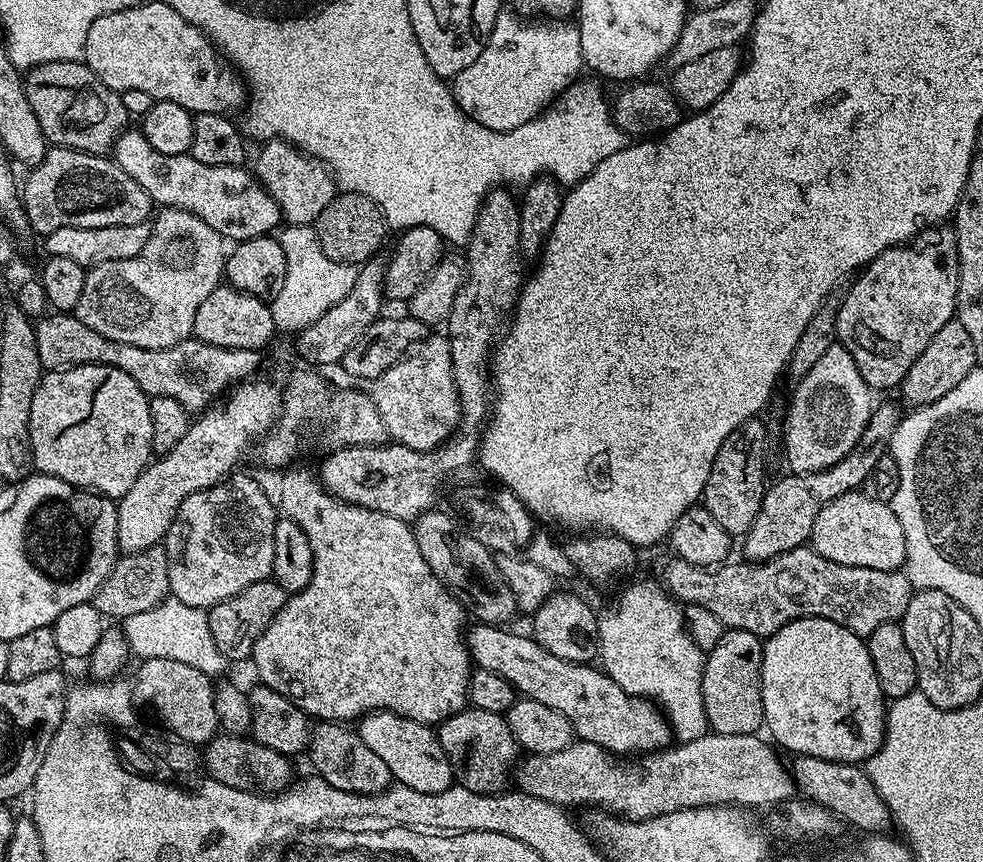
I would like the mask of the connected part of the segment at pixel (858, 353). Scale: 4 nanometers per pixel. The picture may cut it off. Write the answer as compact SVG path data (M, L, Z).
M933 226L913 236L906 246L891 248L878 254L878 258L870 261L852 282L852 289L846 294L843 293L840 309L836 315L836 339L850 352L850 358L854 358L869 388L895 389L904 380L910 366L914 366L918 354L926 350L930 338L934 338L934 334L938 334L938 330L942 330L942 326L946 326L946 322L953 320L956 315L958 298L956 234L951 227Z

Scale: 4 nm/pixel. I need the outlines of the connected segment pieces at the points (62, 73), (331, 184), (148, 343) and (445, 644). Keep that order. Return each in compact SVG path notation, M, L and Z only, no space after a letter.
M51 60L29 69L23 81L27 102L49 145L107 155L129 125L120 93L106 86L83 61Z
M287 140L263 141L260 153L256 156L254 175L260 185L274 198L280 208L280 215L289 225L315 225L318 214L330 206L330 202L338 194L332 172L323 162L313 156L307 156L299 148L289 144Z
M189 212L183 213L184 236L172 236L163 240L160 234L153 235L146 242L143 253L134 258L126 258L122 262L102 262L86 271L86 286L82 289L82 298L78 298L75 315L90 330L98 330L106 338L114 338L114 342L126 342L130 346L143 348L169 348L192 336L194 314L198 314L198 306L206 302L207 296L221 287L226 259L225 241L202 218Z
M292 466L283 473L284 476L280 480L280 500L278 496L278 508L287 519L298 522L298 526L302 526L302 531L306 534L306 538L310 538L310 551L314 553L314 574L310 574L310 583L306 585L306 590L301 592L294 592L289 595L288 600L282 606L282 610L270 622L270 626L266 626L266 630L258 638L258 642L254 646L252 655L250 657L251 663L256 663L256 672L259 683L266 685L268 688L273 688L278 694L282 694L286 698L290 698L290 702L294 702L299 706L304 713L310 718L315 718L320 722L356 722L360 717L367 716L370 712L393 712L402 718L410 718L414 722L422 722L429 726L439 726L446 718L450 718L454 714L458 714L469 703L468 698L468 682L472 679L474 665L471 656L468 654L468 646L466 643L466 609L459 599L449 590L447 586L430 570L430 566L426 566L426 558L422 558L422 550L418 550L418 542L416 541L416 533L405 521L398 518L390 518L390 514L378 514L374 510L366 510L362 506L354 506L348 504L344 500L340 500L337 496L331 496L330 493L324 489L323 484L320 483L317 473L315 471L307 472L304 468L296 468Z

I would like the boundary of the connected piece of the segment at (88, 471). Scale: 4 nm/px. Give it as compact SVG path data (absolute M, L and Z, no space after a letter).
M79 364L73 368L58 368L45 371L40 378L38 390L34 390L34 402L30 402L30 446L32 447L32 462L37 473L62 478L62 482L70 482L75 488L83 488L90 492L99 492L101 496L108 496L111 500L120 501L138 482L138 478L144 473L153 459L152 451L152 427L150 426L150 397L126 374L126 370L118 370L118 366L102 366L101 364Z

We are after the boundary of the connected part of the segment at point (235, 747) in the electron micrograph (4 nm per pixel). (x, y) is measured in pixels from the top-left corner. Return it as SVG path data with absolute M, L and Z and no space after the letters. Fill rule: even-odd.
M217 734L208 741L202 752L202 768L208 771L211 779L222 782L222 786L234 786L234 790L257 792L260 794L279 794L293 783L293 761L287 756L262 746L247 735L230 736Z

